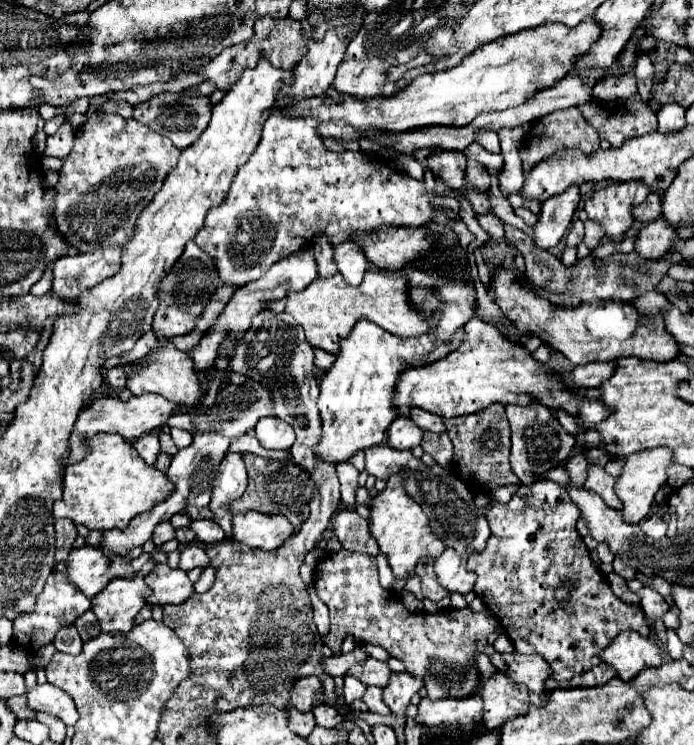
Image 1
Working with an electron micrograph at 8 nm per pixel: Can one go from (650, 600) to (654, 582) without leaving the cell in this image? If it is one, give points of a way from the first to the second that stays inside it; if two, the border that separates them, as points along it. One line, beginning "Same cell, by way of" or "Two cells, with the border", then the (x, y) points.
Two cells, with the border (644, 586), (649, 586), (657, 591), (657, 593), (660, 593), (670, 606)

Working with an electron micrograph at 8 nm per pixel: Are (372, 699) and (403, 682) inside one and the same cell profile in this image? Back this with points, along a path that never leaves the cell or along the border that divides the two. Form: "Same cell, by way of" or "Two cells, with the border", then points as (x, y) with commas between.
Two cells, with the border (382, 688), (382, 700), (385, 702), (385, 705), (387, 705), (388, 710), (390, 710), (390, 712)

